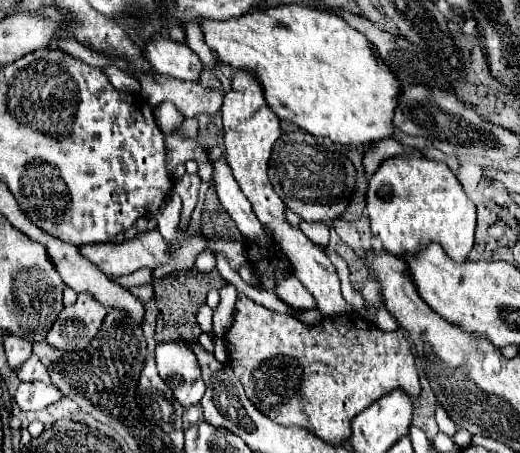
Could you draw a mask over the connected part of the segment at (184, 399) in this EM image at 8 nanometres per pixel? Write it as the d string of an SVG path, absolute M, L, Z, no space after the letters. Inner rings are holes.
M172 341L160 343L156 347L156 367L182 407L200 403L204 397L204 381L190 349Z

